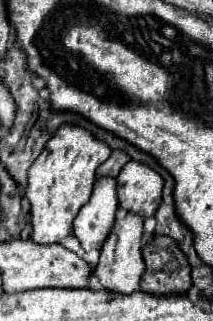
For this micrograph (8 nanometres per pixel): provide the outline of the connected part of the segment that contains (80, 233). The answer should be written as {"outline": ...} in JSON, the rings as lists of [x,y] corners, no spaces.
{"outline":[[[98,179],[90,201],[74,219],[74,237],[86,253],[92,249],[102,249],[102,243],[114,227],[116,209],[118,199],[114,195],[114,179]]]}

